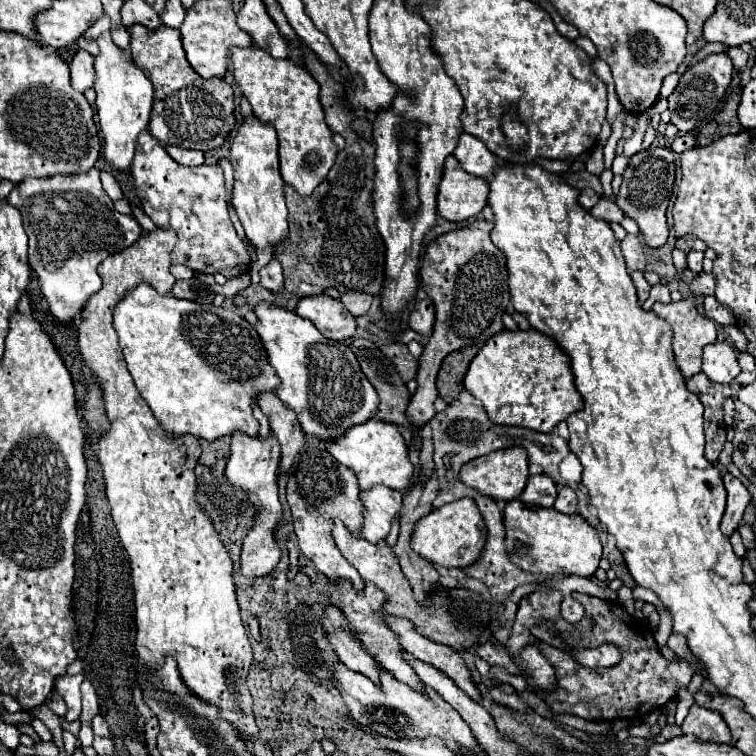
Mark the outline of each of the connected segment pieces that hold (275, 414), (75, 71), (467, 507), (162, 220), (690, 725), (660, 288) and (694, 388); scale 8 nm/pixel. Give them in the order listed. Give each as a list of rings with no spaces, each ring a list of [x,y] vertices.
[[[260,393],[258,405],[264,411],[264,415],[270,421],[270,427],[274,435],[280,441],[282,447],[282,459],[280,459],[280,469],[288,471],[296,459],[296,455],[304,447],[304,431],[300,429],[300,423],[296,421],[296,413],[288,409],[276,393]]]
[[[78,49],[72,63],[70,63],[70,75],[72,75],[72,87],[80,93],[84,93],[86,89],[92,87],[92,81],[94,81],[94,57],[84,51],[84,49]]]
[[[458,499],[440,509],[434,509],[428,517],[416,521],[416,529],[412,533],[412,549],[428,559],[434,565],[444,567],[468,567],[472,565],[486,543],[486,525],[484,519],[472,499]]]
[[[148,131],[142,133],[136,141],[134,161],[130,165],[130,173],[134,177],[134,187],[138,199],[142,203],[144,213],[154,221],[156,227],[174,227],[178,235],[178,243],[172,249],[172,263],[182,263],[198,273],[222,273],[226,277],[240,277],[250,269],[250,255],[244,241],[236,235],[236,229],[228,215],[226,205],[226,187],[224,175],[218,165],[200,165],[200,167],[182,167],[178,165],[164,149],[160,141],[156,141]]]
[[[692,705],[684,723],[682,723],[682,731],[688,735],[696,735],[702,741],[716,741],[716,743],[730,743],[730,729],[724,723],[722,715],[712,711],[712,709],[704,709],[700,705]]]
[[[654,285],[652,287],[652,291],[650,291],[650,297],[648,297],[648,301],[644,301],[644,309],[646,311],[650,311],[652,309],[652,305],[656,303],[656,301],[660,301],[660,303],[670,303],[670,291],[668,291],[668,287],[666,285]]]
[[[696,373],[686,381],[688,391],[700,397],[704,405],[704,429],[706,429],[706,451],[704,457],[710,463],[716,463],[722,445],[726,441],[726,431],[724,431],[724,409],[722,403],[726,397],[730,397],[730,385],[720,385],[708,381],[704,373]]]

